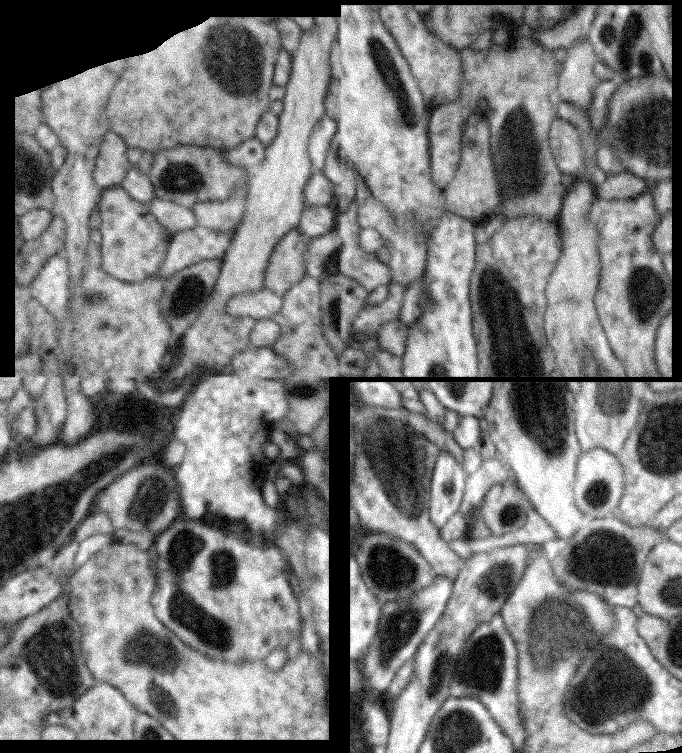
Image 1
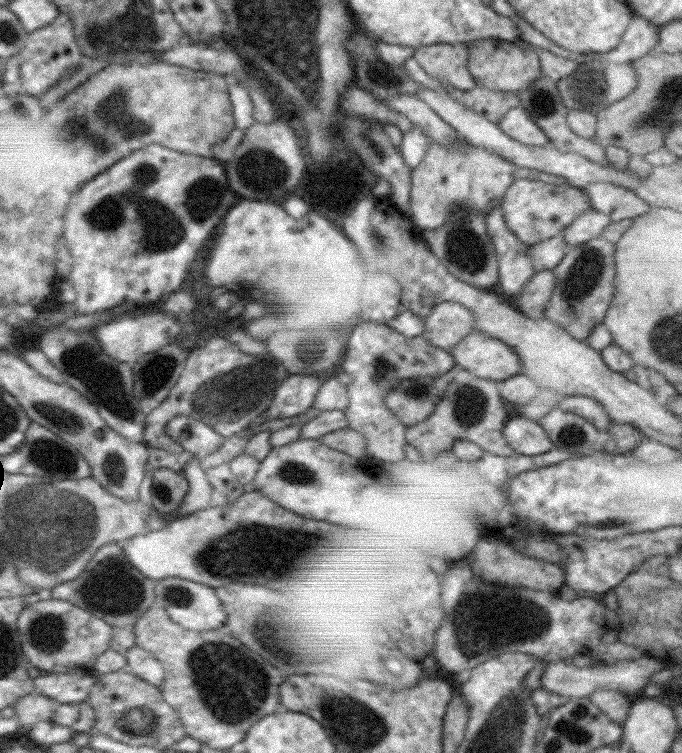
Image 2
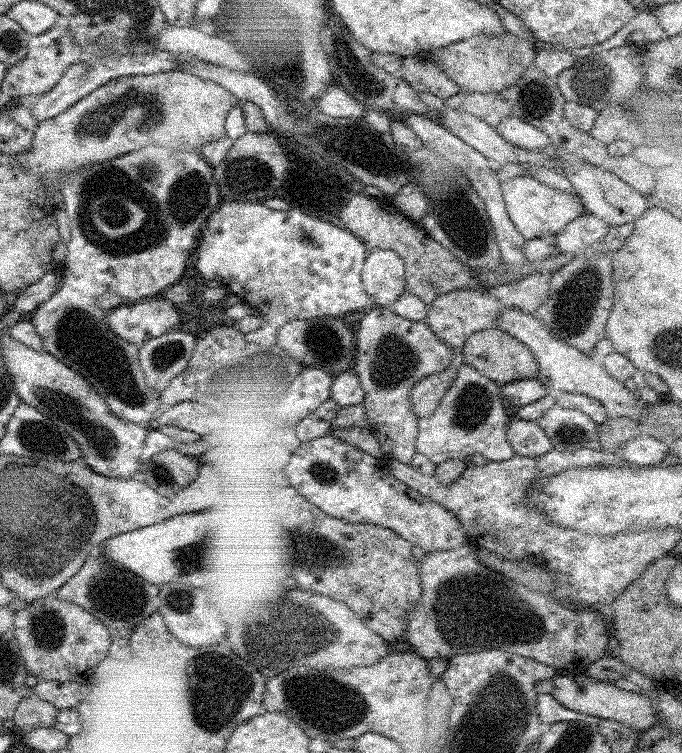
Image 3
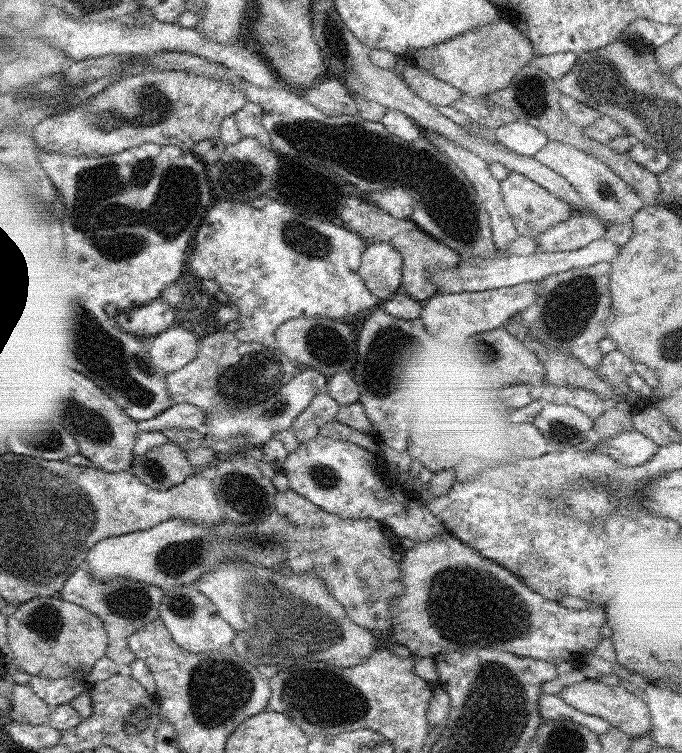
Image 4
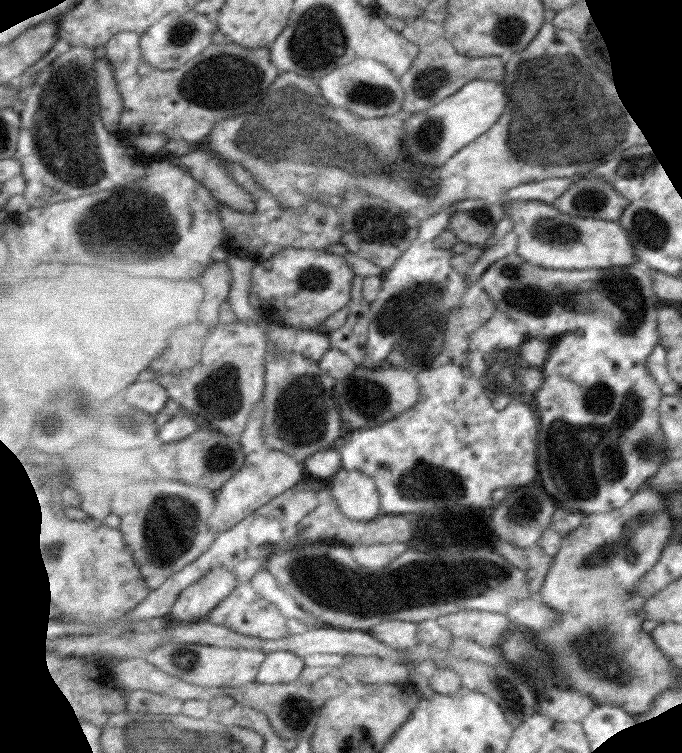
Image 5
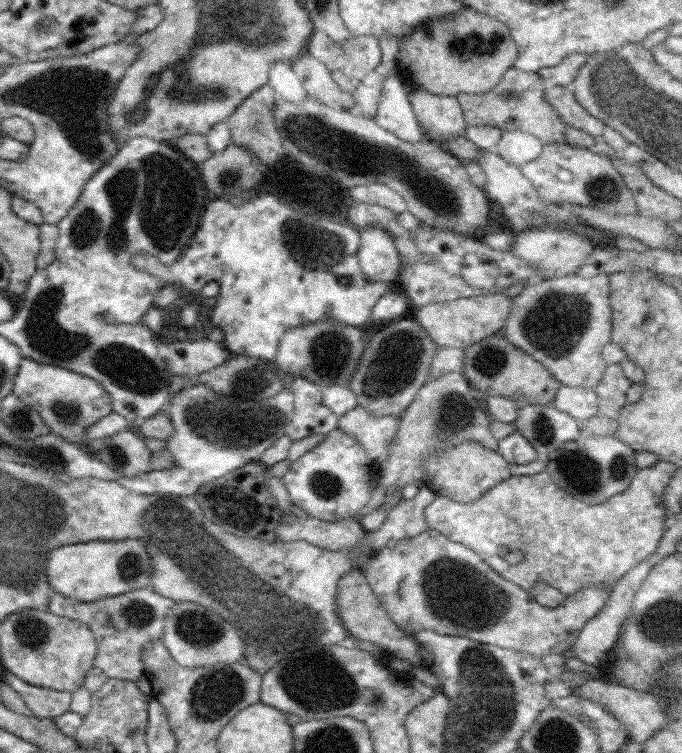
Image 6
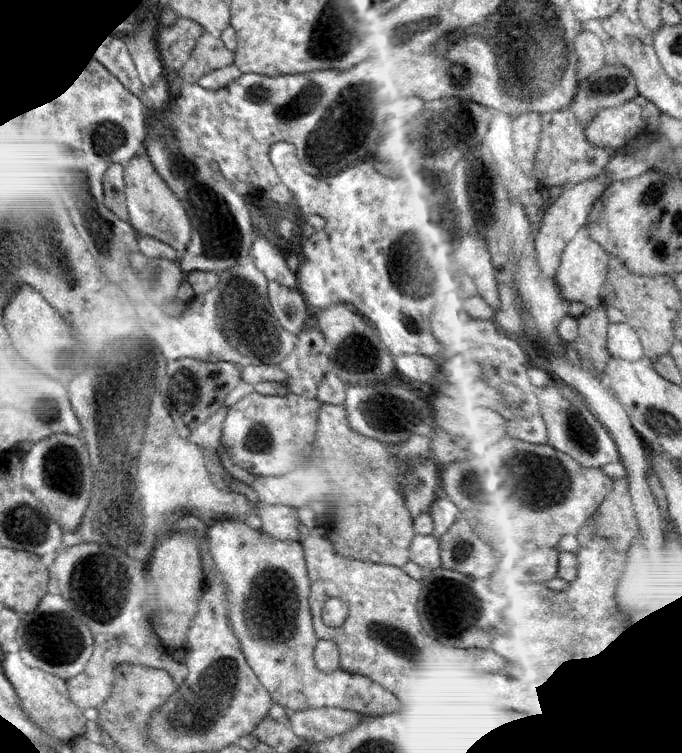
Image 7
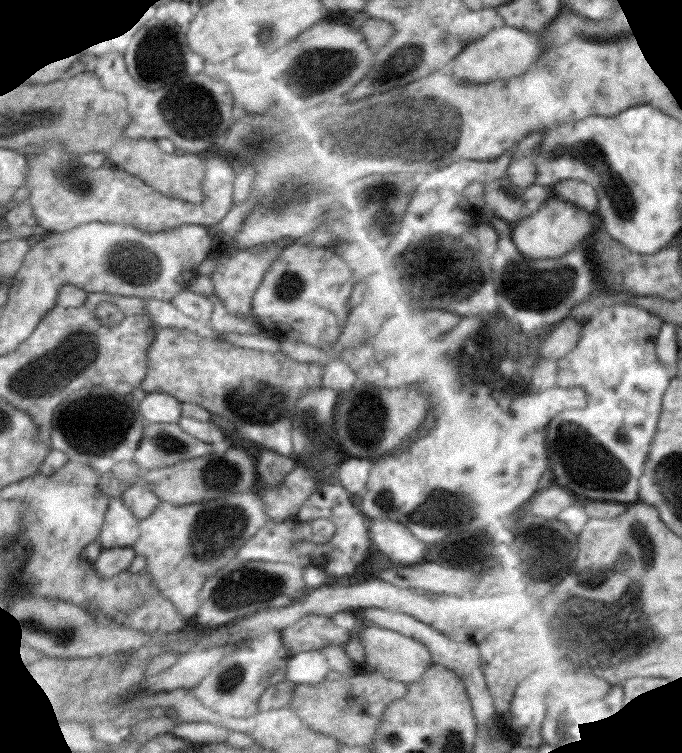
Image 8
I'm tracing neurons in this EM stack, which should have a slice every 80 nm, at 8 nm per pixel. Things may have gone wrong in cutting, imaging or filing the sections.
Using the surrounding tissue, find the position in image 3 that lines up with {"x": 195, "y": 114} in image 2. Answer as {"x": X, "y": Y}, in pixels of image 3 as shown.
{"x": 196, "y": 118}

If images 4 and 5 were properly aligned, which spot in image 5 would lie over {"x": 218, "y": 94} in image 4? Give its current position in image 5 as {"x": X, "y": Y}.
{"x": 572, "y": 580}

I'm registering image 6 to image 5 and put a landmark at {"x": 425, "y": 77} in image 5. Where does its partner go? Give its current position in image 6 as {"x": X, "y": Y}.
{"x": 134, "y": 620}

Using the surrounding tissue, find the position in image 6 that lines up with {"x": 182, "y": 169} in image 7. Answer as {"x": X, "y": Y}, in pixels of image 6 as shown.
{"x": 68, "y": 346}

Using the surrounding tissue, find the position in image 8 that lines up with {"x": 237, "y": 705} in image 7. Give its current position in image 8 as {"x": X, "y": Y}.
{"x": 49, "y": 199}

